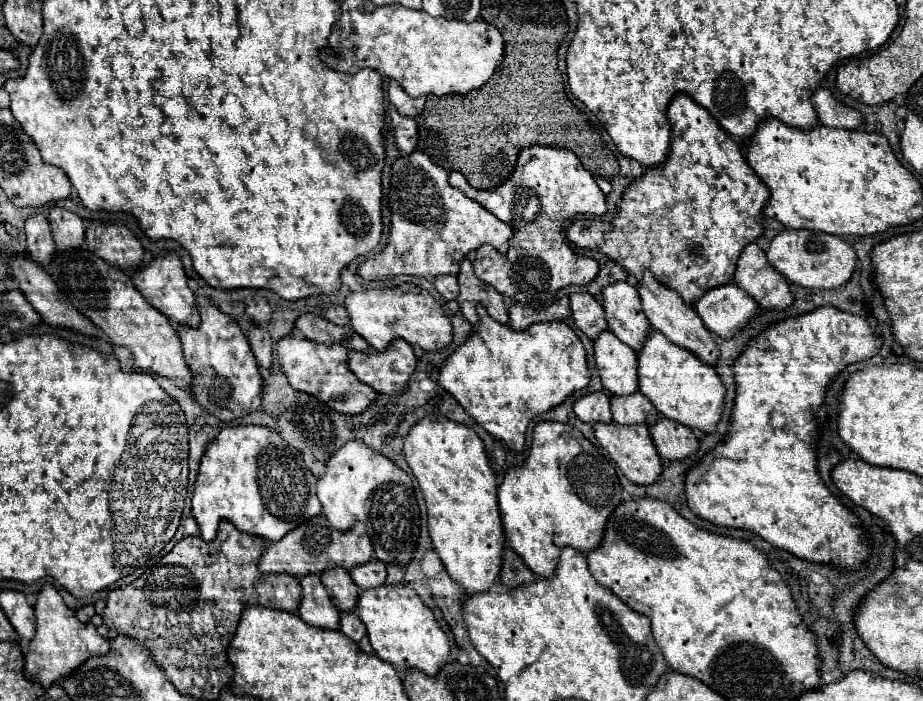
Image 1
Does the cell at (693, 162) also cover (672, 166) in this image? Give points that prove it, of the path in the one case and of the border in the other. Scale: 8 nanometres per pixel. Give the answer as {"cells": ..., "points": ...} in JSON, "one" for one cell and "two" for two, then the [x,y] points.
{"cells":"one","points":[[682,161]]}

